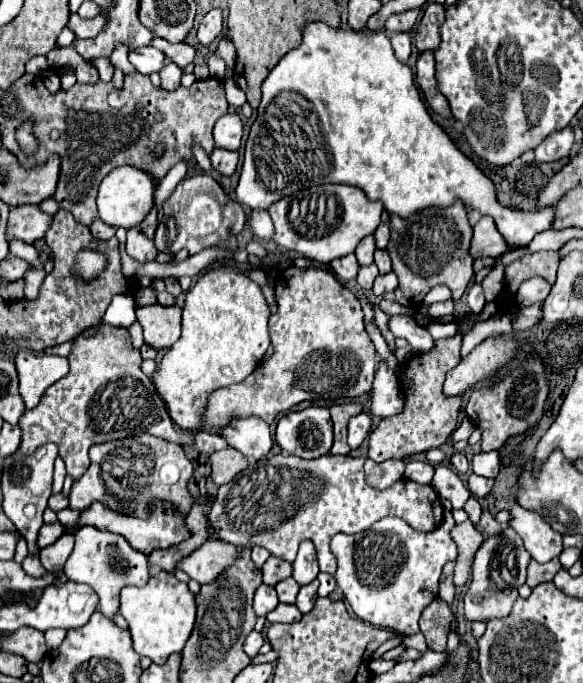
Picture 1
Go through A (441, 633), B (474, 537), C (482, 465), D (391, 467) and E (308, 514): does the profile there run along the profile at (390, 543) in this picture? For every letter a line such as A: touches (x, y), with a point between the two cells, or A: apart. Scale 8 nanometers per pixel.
A: touches (421, 613)
B: touches (454, 541)
C: apart
D: apart
E: touches (373, 524)

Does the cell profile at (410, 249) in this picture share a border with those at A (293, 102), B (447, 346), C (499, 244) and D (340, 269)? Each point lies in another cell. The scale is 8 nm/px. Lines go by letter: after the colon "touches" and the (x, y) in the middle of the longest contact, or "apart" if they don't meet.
A: touches (431, 207)
B: apart
C: touches (470, 244)
D: apart

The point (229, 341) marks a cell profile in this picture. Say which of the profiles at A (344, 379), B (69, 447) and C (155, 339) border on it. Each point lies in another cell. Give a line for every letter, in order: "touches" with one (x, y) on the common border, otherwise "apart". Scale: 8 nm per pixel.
A: touches (223, 387)
B: touches (162, 399)
C: touches (178, 336)

